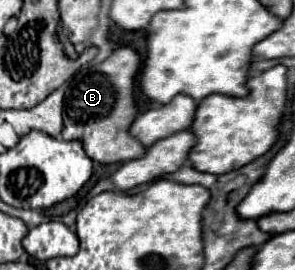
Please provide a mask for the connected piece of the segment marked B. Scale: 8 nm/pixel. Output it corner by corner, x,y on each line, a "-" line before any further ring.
120,47
116,49
106,61
98,63
98,65
90,65
80,69
66,91
64,97
64,129
62,129
62,139
66,141
82,141
82,147
86,151
86,155
92,161
110,165
110,163
122,163
122,161
132,161
138,159
146,153
146,149
142,147
140,141
136,141
130,133
128,127
136,117
136,107
134,107
134,77
140,69
140,57
132,47

